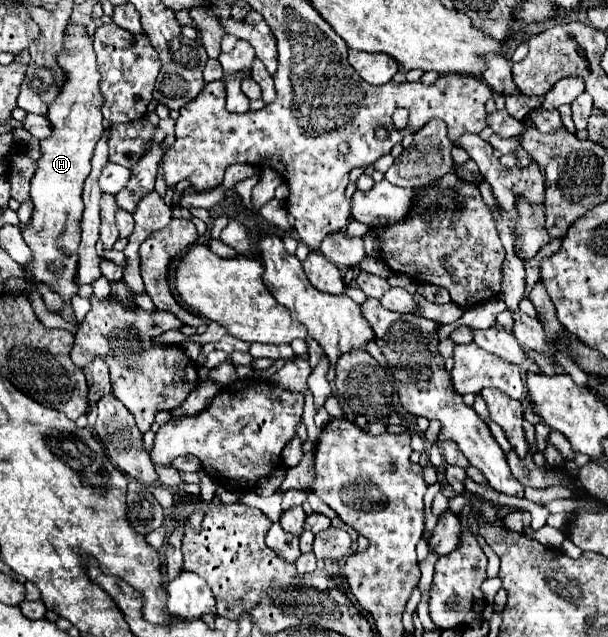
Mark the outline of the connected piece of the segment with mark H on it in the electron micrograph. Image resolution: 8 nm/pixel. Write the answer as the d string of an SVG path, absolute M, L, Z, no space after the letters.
M65 26L63 50L57 54L57 64L65 70L65 86L61 86L57 100L49 104L49 112L45 114L51 126L51 136L41 140L41 158L35 162L37 170L31 180L33 214L23 228L23 240L31 248L33 258L29 264L23 264L23 270L27 280L47 284L67 302L67 308L59 310L59 316L71 322L75 318L71 298L77 296L79 290L79 286L73 284L73 276L77 276L77 244L81 238L81 192L83 182L91 172L95 144L101 140L105 128L101 116L103 96L99 90L101 74L97 70L93 36L87 34L85 26Z

